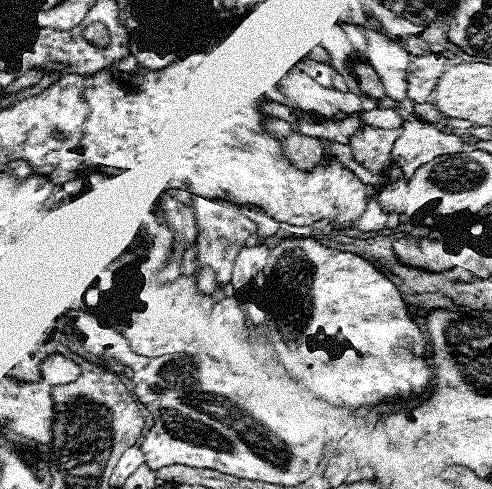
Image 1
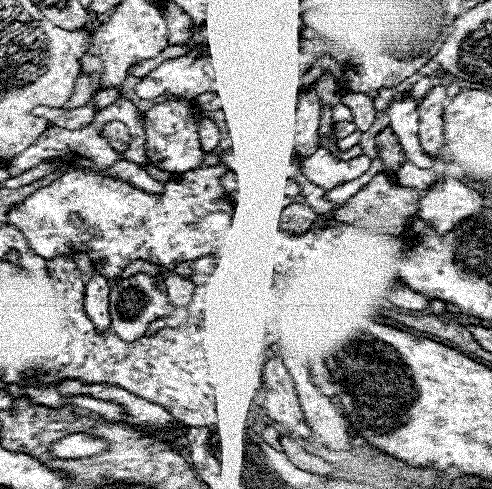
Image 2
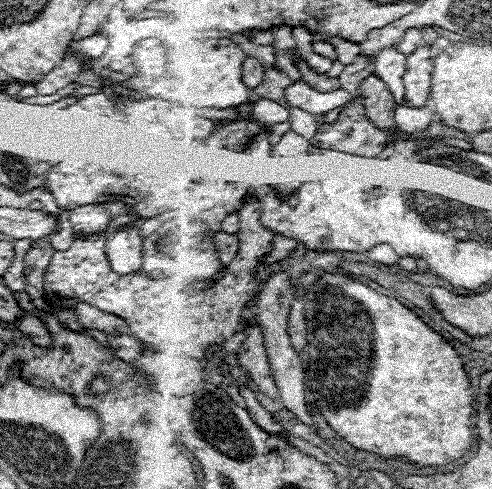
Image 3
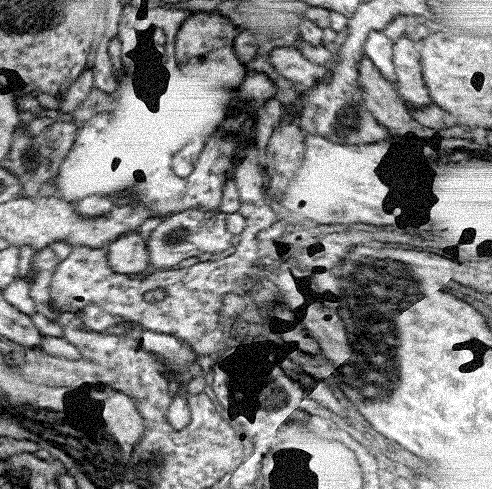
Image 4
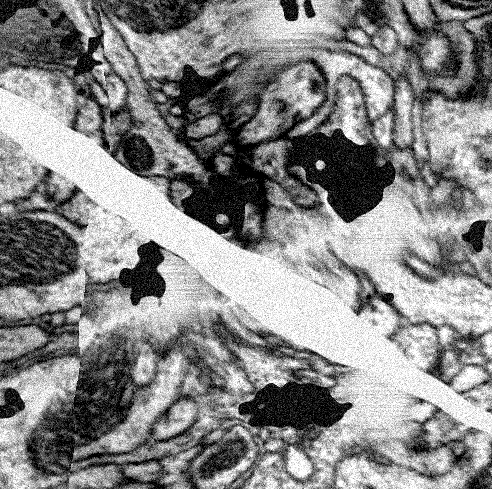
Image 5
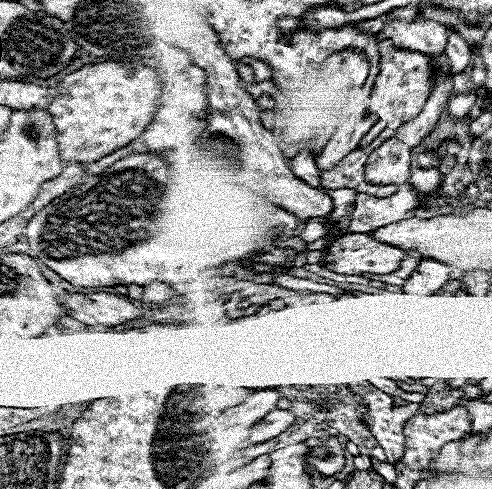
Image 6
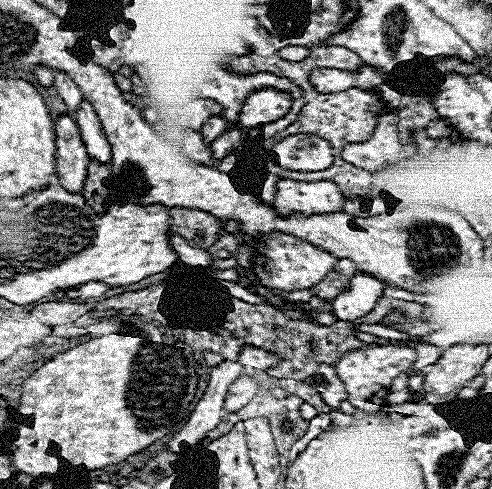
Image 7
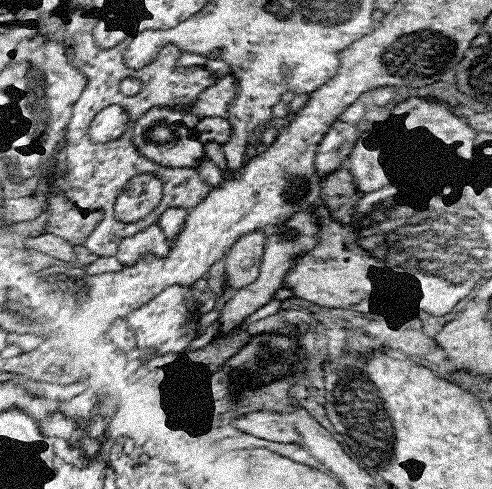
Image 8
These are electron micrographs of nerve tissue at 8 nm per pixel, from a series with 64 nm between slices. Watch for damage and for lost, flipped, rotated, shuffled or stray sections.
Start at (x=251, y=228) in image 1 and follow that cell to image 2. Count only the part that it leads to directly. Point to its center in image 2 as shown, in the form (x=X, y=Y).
(x=176, y=373)

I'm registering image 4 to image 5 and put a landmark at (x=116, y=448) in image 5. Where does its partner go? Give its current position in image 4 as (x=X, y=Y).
(x=319, y=403)

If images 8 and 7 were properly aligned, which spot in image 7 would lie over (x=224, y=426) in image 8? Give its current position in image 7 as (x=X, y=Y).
(x=261, y=394)

